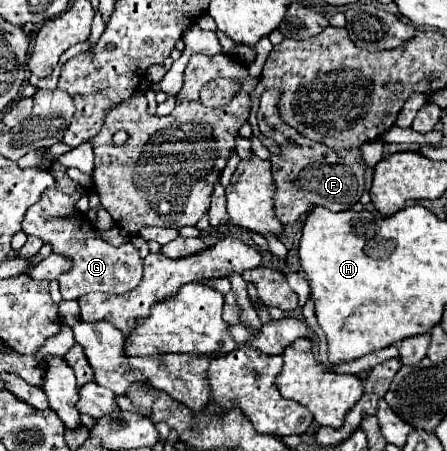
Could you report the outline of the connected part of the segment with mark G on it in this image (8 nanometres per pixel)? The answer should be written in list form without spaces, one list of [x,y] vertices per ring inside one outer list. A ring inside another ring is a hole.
[[[57,161],[45,163],[45,169],[49,169],[55,179],[57,187],[47,189],[43,197],[37,201],[37,205],[29,207],[25,219],[23,219],[23,231],[27,235],[37,235],[45,243],[53,245],[55,253],[61,253],[73,261],[73,267],[61,275],[61,295],[63,299],[77,299],[91,291],[105,291],[105,293],[127,293],[141,281],[141,257],[137,257],[137,247],[131,243],[123,243],[121,247],[111,247],[107,241],[103,241],[91,221],[79,213],[73,205],[75,201],[85,193],[81,185],[71,181],[65,175],[65,167],[57,165]]]

